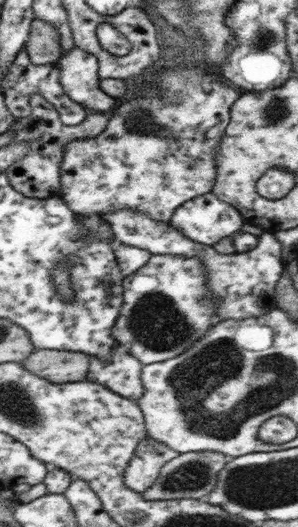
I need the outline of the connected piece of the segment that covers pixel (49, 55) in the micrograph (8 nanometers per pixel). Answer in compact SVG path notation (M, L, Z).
M35 18L32 20L24 49L34 65L43 67L46 64L55 65L62 54L58 28L52 22Z

